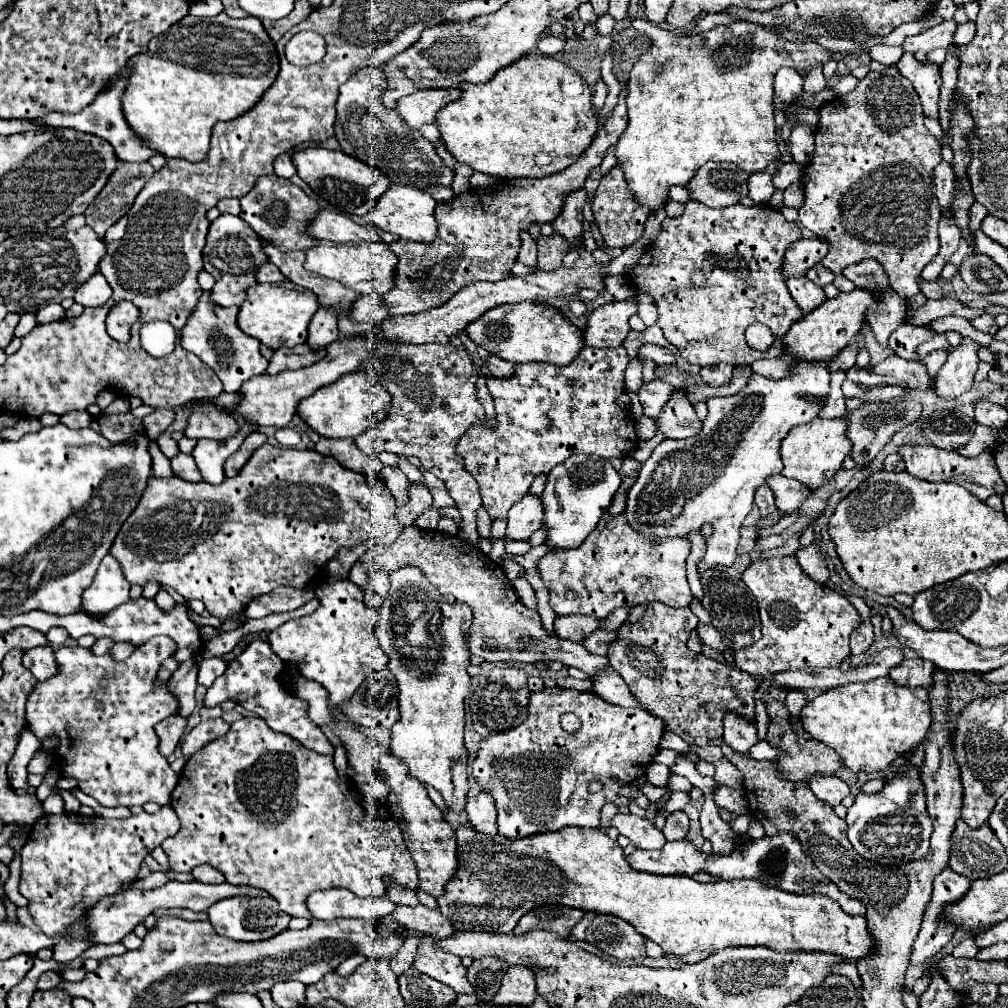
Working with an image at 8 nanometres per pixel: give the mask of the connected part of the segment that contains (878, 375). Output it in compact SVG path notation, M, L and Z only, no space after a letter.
M896 354L876 365L849 368L847 378L865 388L888 384L909 388L909 390L925 390L925 392L933 390L933 378L927 374L923 362L905 360Z

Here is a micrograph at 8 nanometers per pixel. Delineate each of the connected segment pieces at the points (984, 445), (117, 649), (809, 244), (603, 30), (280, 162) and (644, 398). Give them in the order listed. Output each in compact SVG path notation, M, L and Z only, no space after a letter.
M977 424L971 440L967 444L959 446L957 452L961 456L977 456L977 454L981 454L981 450L991 450L993 452L993 448L997 446L997 436L999 436L999 432L995 428Z
M117 642L113 648L111 648L111 656L117 658L117 660L125 660L133 654L135 646L131 642Z
M809 238L809 240L797 240L789 245L789 250L785 252L783 258L783 270L785 276L797 276L797 274L805 274L809 268L813 268L817 262L821 262L825 258L825 254L829 252L829 242L825 242L825 238Z
M603 14L601 18L597 18L597 30L599 30L599 34L602 35L611 34L611 32L615 30L616 24L617 20L615 20L611 14Z
M283 152L279 154L273 163L274 174L283 176L283 178L291 178L295 174L295 164L291 158L291 152Z
M651 380L651 382L643 384L639 388L639 400L641 400L643 408L645 408L645 416L659 418L659 412L665 406L665 402L669 400L673 388L675 386L663 382L663 380Z

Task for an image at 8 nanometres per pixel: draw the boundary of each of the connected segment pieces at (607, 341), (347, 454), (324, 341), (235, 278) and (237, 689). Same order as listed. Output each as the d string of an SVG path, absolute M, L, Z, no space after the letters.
M635 300L607 302L587 316L585 344L597 348L617 348L627 338L629 318L635 314Z
M321 438L315 444L315 450L327 456L337 458L343 466L349 466L351 470L359 470L359 472L371 472L371 474L379 474L383 464L379 462L379 458L371 458L367 456L353 438L339 438L339 440L327 440Z
M319 306L315 316L311 318L307 342L313 344L313 346L329 346L333 340L337 340L339 338L337 316L339 316L337 308L333 308L333 306Z
M221 214L209 226L207 244L203 250L203 262L205 262L205 270L215 278L213 300L221 306L241 306L245 300L247 288L257 284L255 270L261 264L265 264L267 258L265 258L265 252L261 250L257 234L245 220L233 214Z
M257 638L251 644L247 644L247 648L235 660L229 662L225 674L213 682L213 686L207 690L205 706L217 706L225 700L235 700L245 710L263 718L271 726L271 730L289 734L305 748L315 750L319 754L333 754L335 746L323 736L319 726L305 718L305 702L297 702L297 698L293 698L289 690L281 686L281 670L283 662L277 658L277 654L273 654L269 642Z

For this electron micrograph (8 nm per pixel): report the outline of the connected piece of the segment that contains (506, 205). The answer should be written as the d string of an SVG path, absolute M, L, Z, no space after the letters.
M621 90L619 94L619 104L615 106L615 110L609 114L609 118L605 120L603 128L599 130L597 138L593 140L593 144L587 148L587 152L573 164L569 166L569 170L561 170L549 178L517 178L511 182L499 182L497 186L491 186L487 190L469 190L465 194L459 194L455 198L451 198L449 202L441 202L435 206L435 218L437 218L437 238L429 244L421 244L421 242L409 242L409 240L395 240L393 244L389 244L391 250L395 250L399 262L397 262L397 270L395 270L395 288L391 288L387 294L383 294L383 302L389 310L391 316L399 316L399 314L417 314L421 310L431 310L437 308L441 304L445 304L457 290L461 290L461 286L467 286L469 282L479 282L479 280L489 280L489 282L497 282L503 280L511 274L511 266L517 260L517 252L519 252L519 230L527 230L531 226L531 222L553 222L555 216L559 214L561 206L563 206L563 198L581 188L585 178L589 176L589 172L601 164L605 152L609 146L617 144L621 132L627 126L627 106L625 106L625 94L627 90Z

